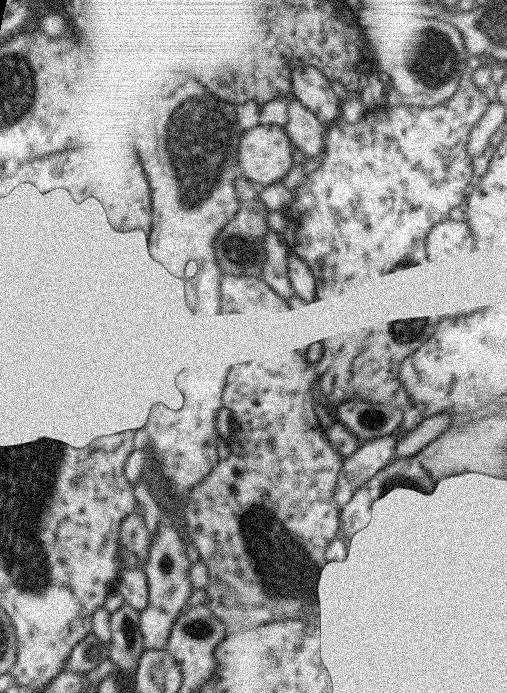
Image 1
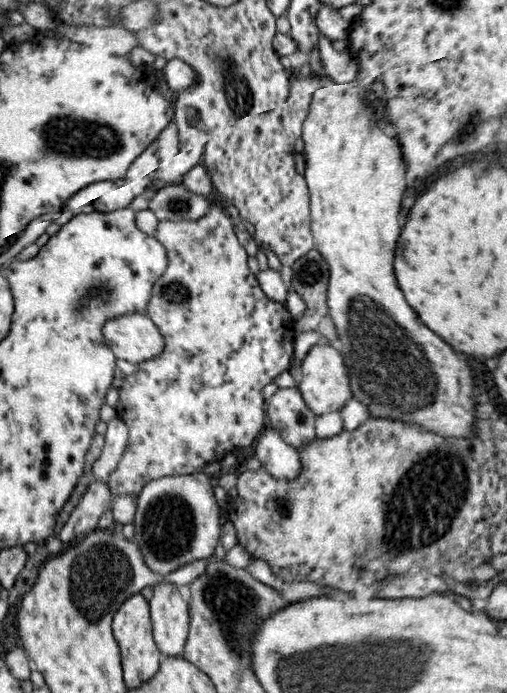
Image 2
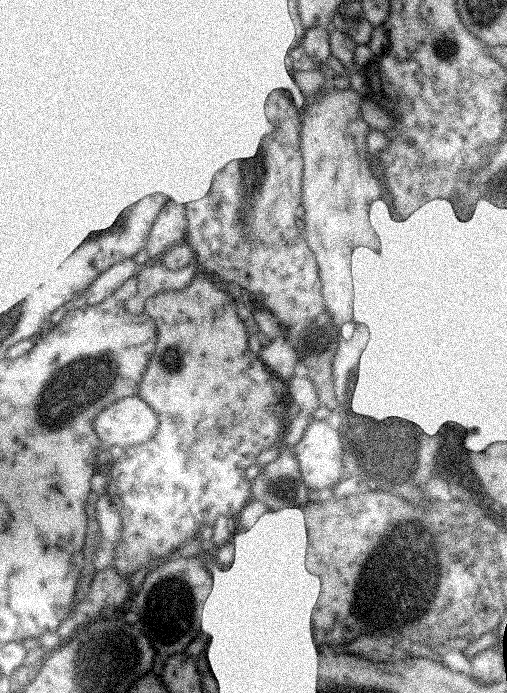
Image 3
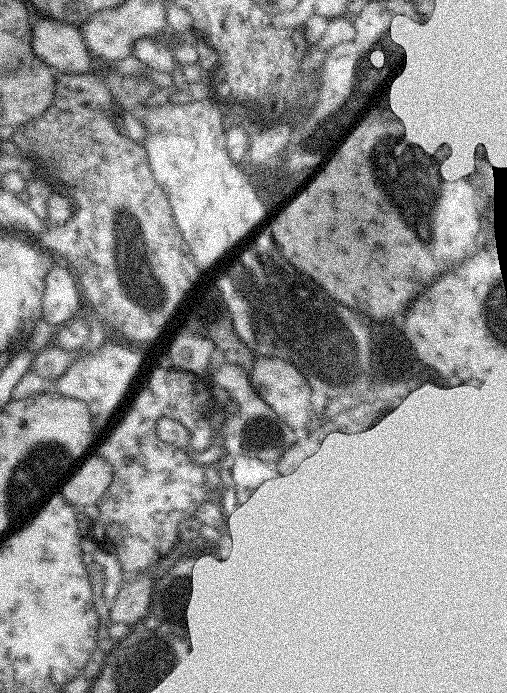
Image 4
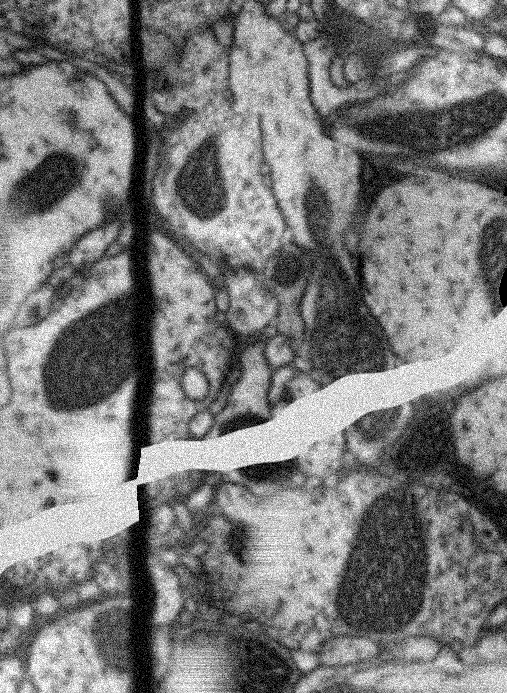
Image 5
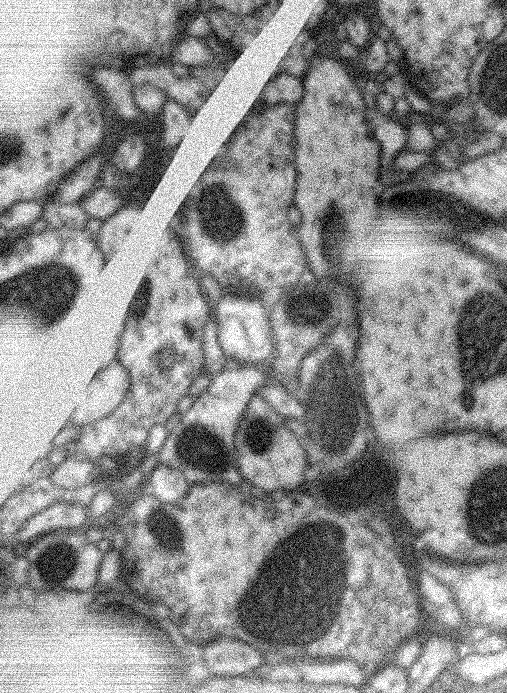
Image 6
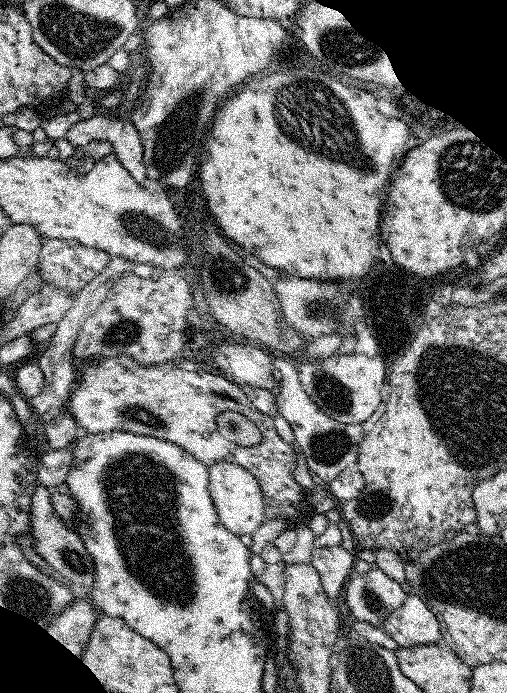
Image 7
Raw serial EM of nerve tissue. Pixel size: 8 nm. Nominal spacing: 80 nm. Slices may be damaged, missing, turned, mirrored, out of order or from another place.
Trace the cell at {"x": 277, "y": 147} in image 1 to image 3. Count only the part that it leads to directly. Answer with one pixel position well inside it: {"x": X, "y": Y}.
{"x": 318, "y": 450}

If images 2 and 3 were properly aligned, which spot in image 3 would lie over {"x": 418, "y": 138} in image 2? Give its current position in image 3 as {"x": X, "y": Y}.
{"x": 402, "y": 205}

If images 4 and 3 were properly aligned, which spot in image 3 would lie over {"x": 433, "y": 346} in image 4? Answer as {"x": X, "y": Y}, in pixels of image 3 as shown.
{"x": 488, "y": 460}

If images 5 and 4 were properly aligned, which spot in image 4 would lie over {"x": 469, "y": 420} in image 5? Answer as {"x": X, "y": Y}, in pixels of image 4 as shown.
{"x": 416, "y": 323}

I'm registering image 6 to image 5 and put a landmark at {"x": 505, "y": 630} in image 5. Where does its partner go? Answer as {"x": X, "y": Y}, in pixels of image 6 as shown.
{"x": 398, "y": 674}

